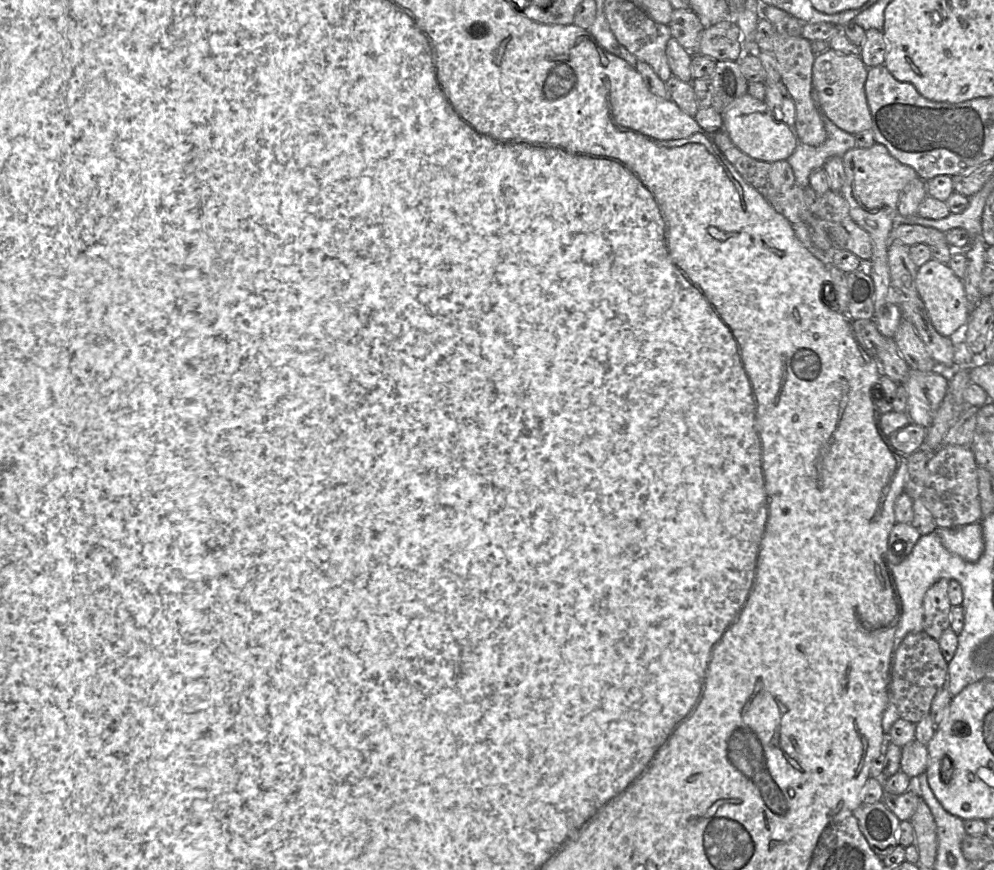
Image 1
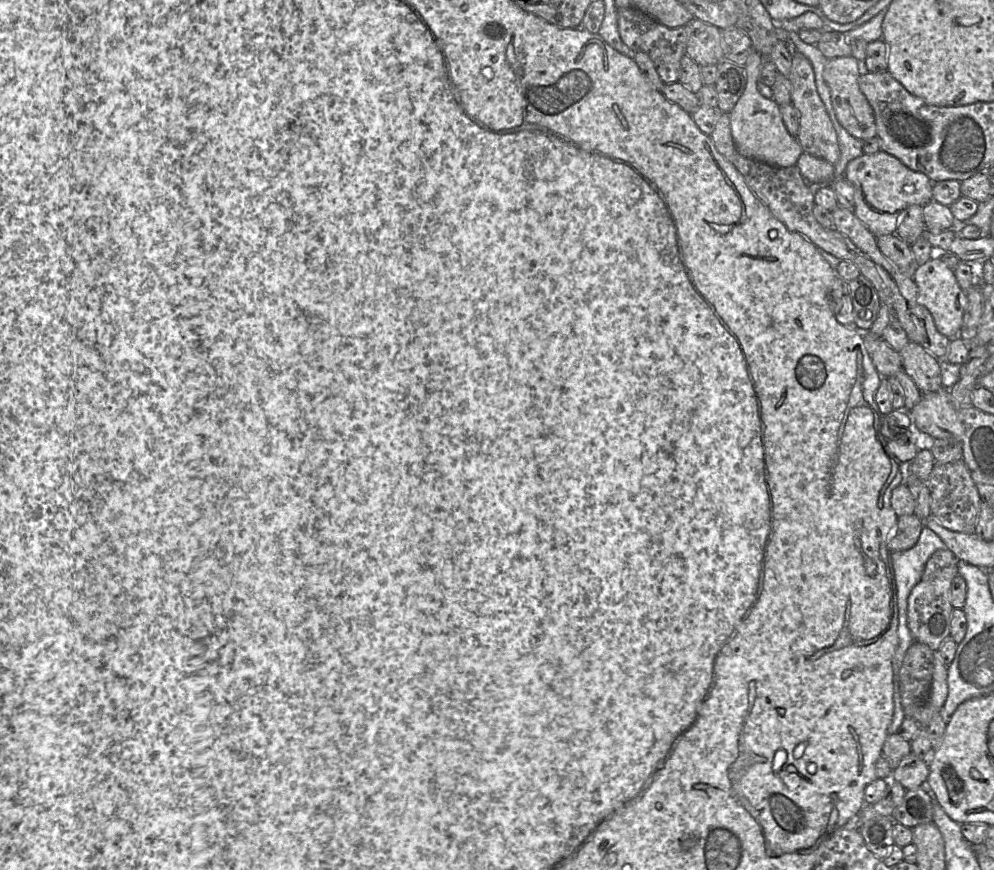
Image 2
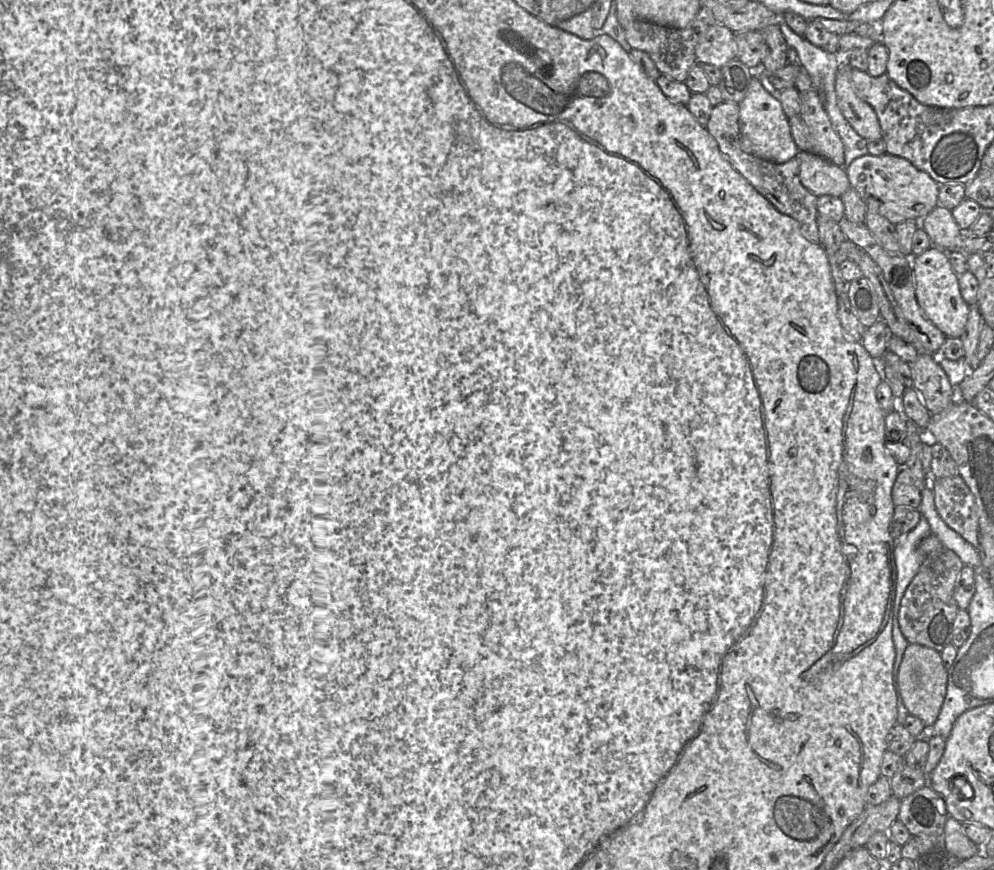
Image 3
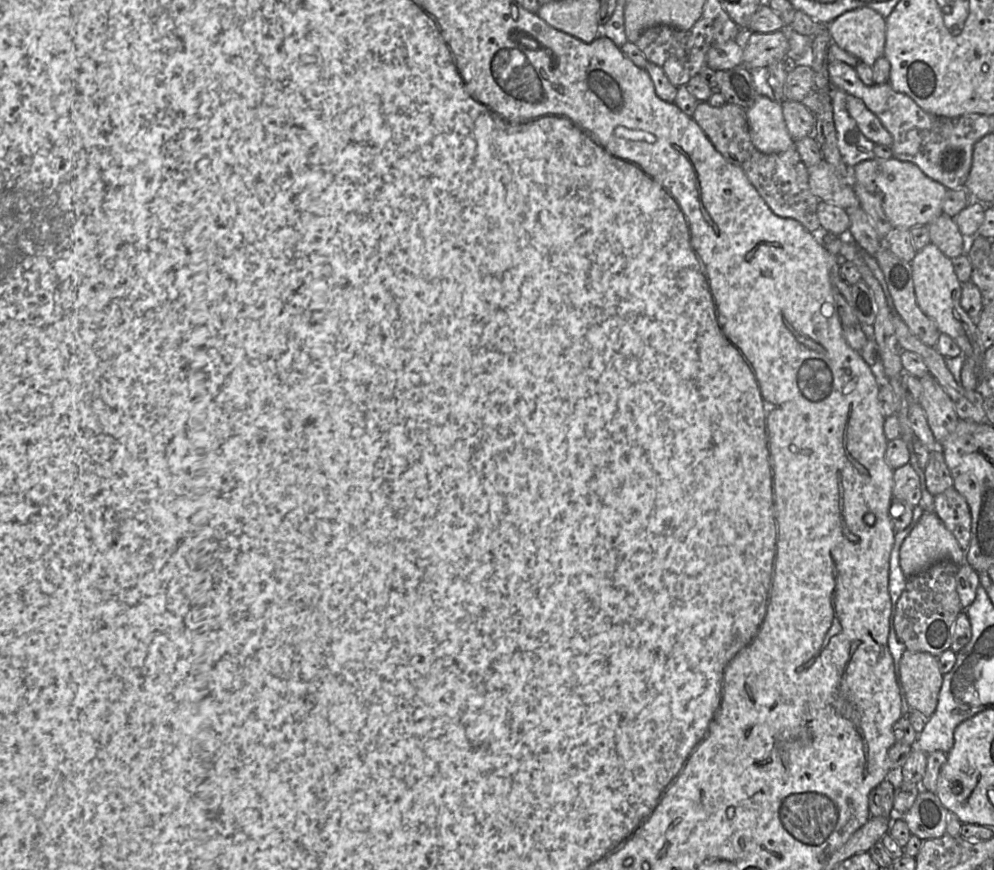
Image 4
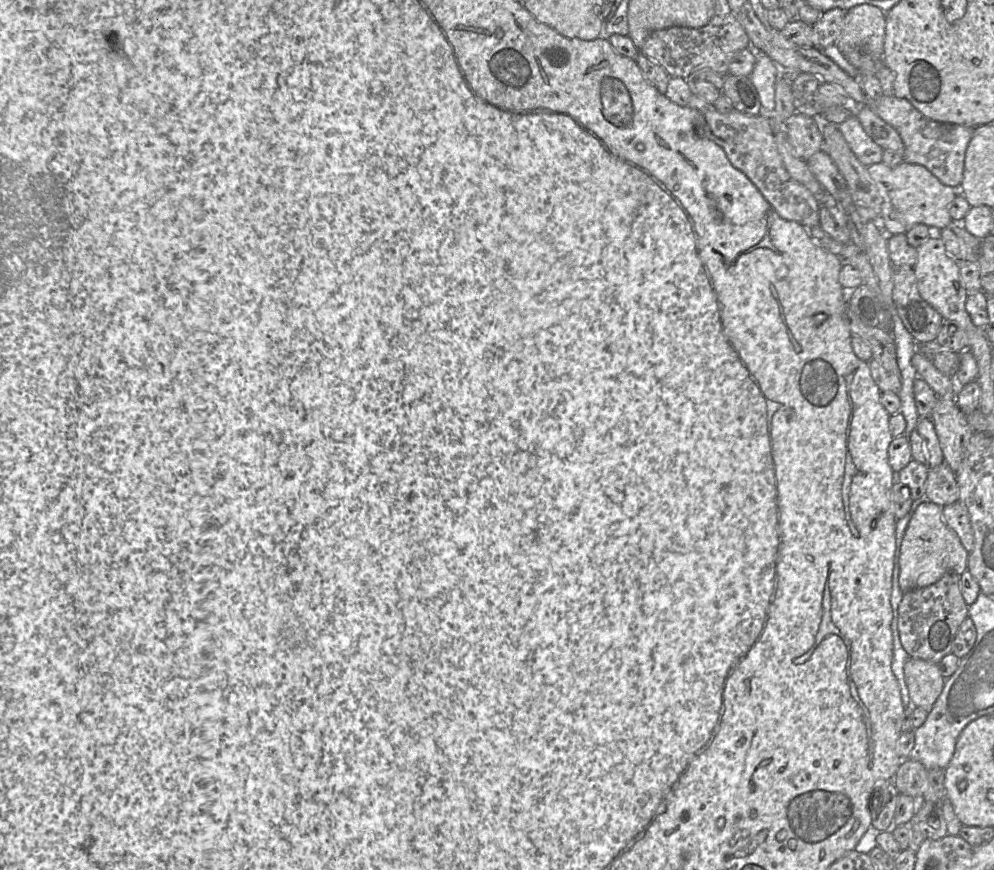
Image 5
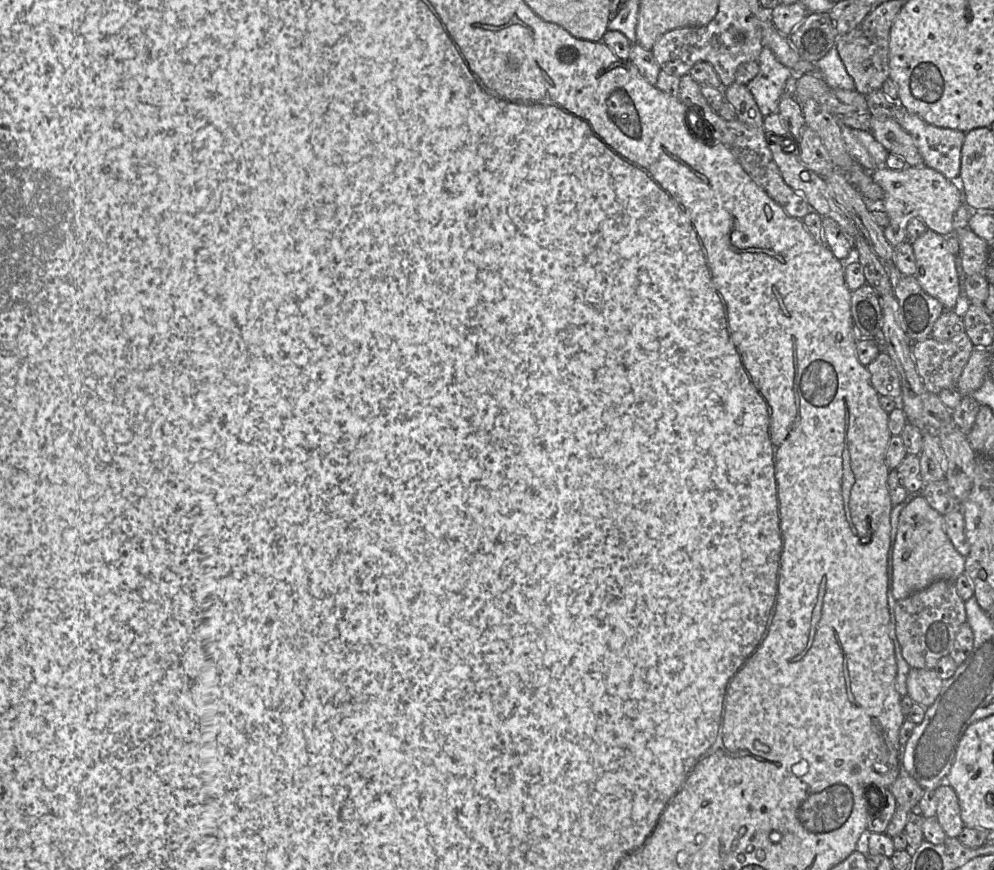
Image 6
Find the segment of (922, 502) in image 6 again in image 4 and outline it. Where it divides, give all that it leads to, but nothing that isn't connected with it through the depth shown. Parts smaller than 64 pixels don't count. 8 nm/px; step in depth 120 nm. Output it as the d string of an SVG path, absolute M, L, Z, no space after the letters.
M923 512L917 524L901 544L899 554L901 570L907 579L926 571L941 561L950 561L956 565L966 563L965 551L935 512Z

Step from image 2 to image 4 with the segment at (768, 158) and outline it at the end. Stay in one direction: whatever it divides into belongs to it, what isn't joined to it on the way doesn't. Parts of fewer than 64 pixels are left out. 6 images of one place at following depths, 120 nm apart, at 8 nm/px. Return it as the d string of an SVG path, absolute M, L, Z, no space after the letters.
M757 95L746 113L752 143L760 152L779 154L795 146L786 127L781 102Z

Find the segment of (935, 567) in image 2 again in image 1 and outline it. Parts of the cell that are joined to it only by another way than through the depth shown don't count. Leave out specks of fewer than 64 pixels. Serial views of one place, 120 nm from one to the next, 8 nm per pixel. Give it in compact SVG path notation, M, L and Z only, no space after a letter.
M940 579L925 593L923 598L923 631L935 640L950 628L952 605L948 597L947 579Z

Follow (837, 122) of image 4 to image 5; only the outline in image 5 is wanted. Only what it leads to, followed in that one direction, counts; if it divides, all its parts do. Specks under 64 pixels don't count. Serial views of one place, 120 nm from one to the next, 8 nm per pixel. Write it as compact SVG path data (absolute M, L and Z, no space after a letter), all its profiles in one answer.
M855 114L838 125L850 149L865 167L882 162L883 148L865 132Z

